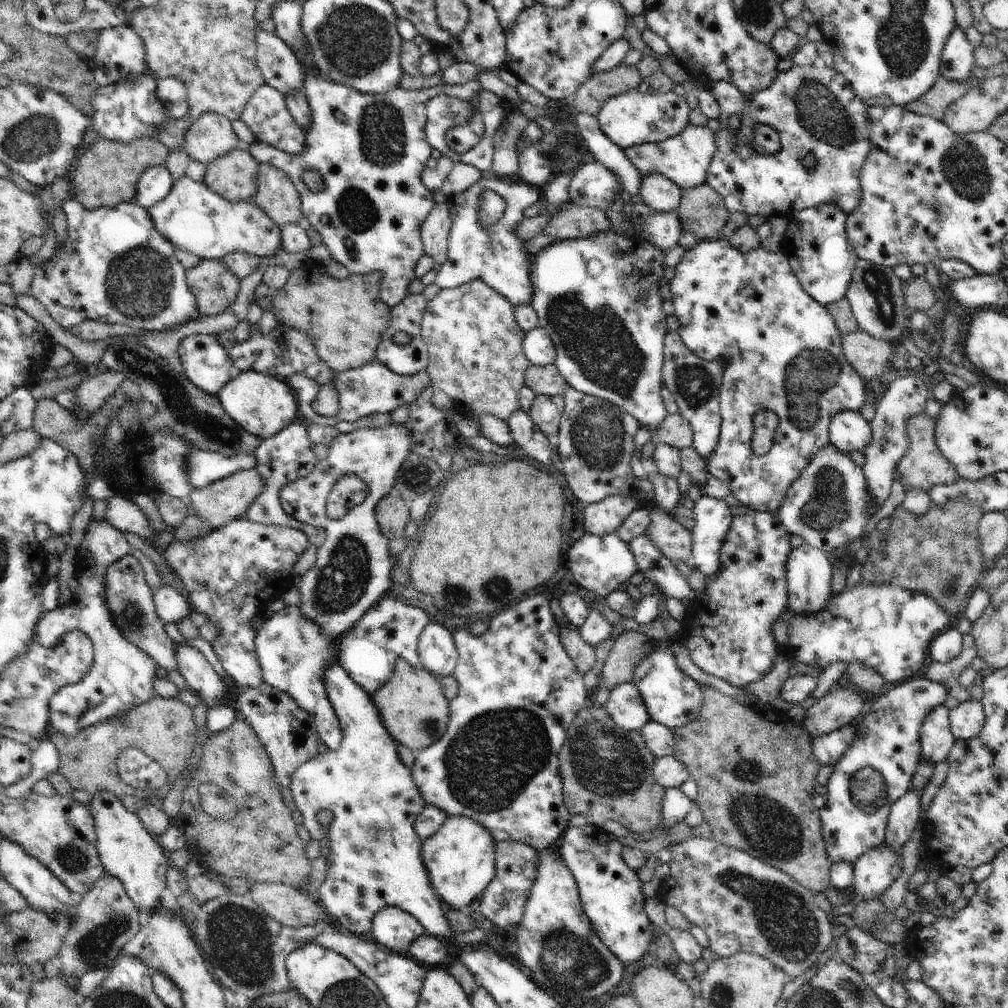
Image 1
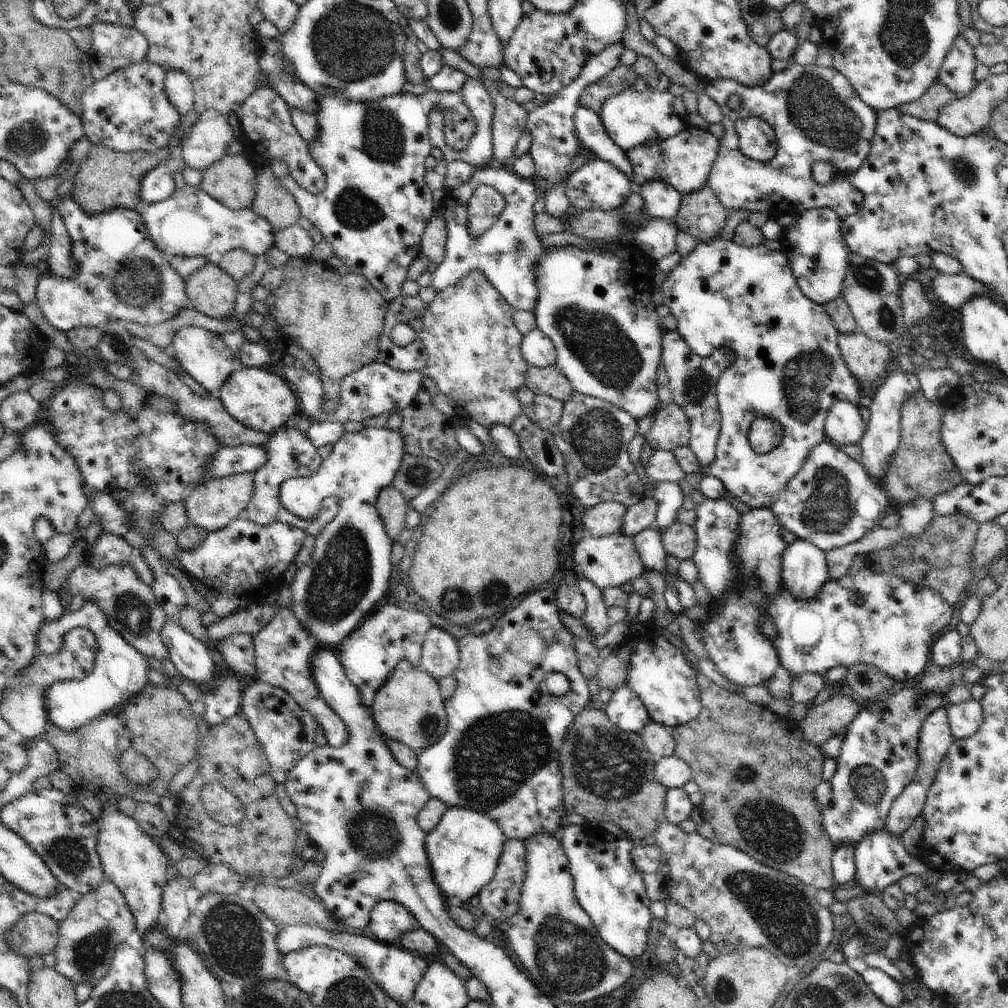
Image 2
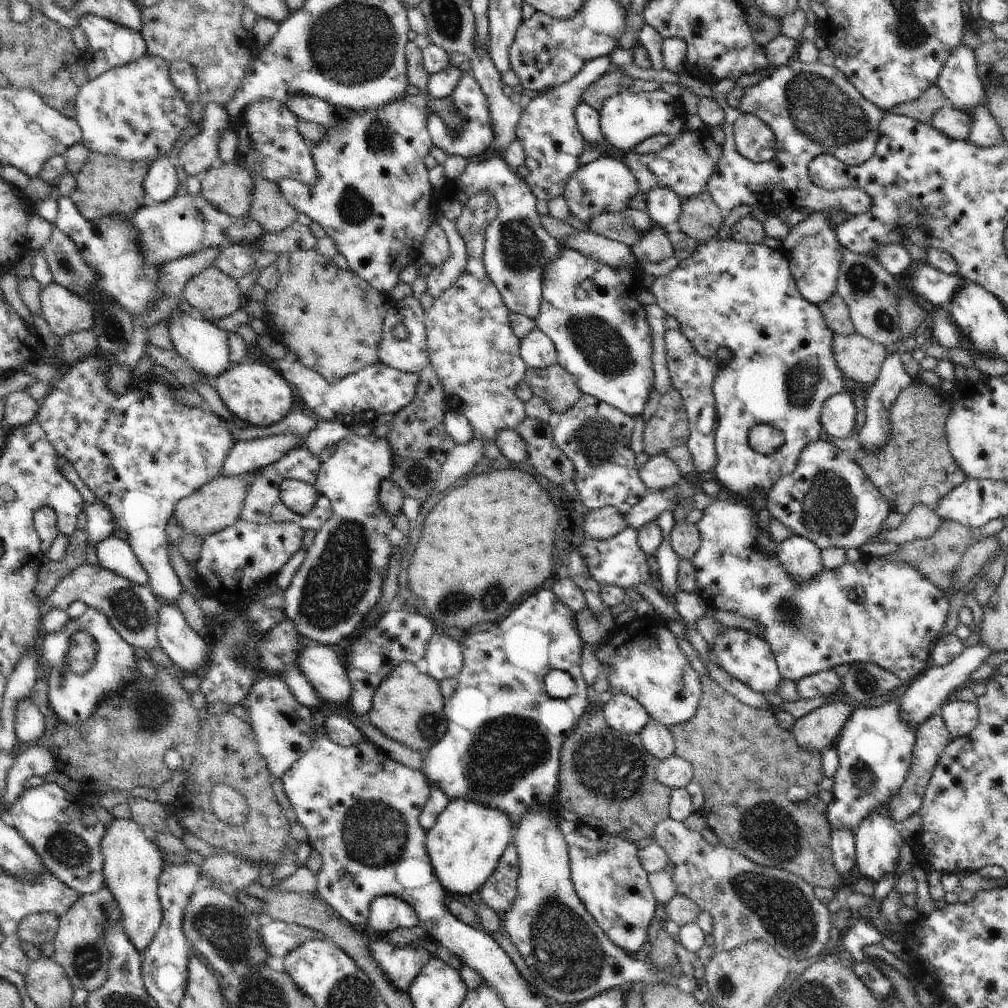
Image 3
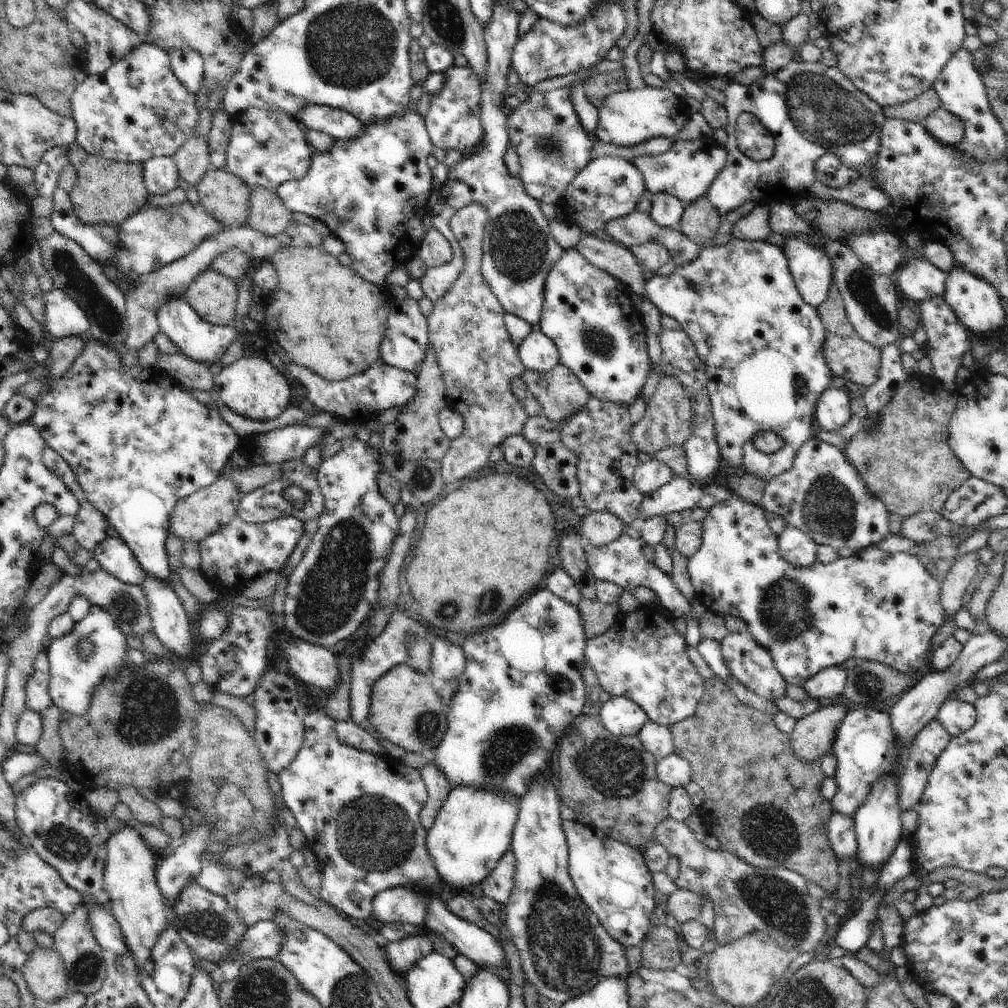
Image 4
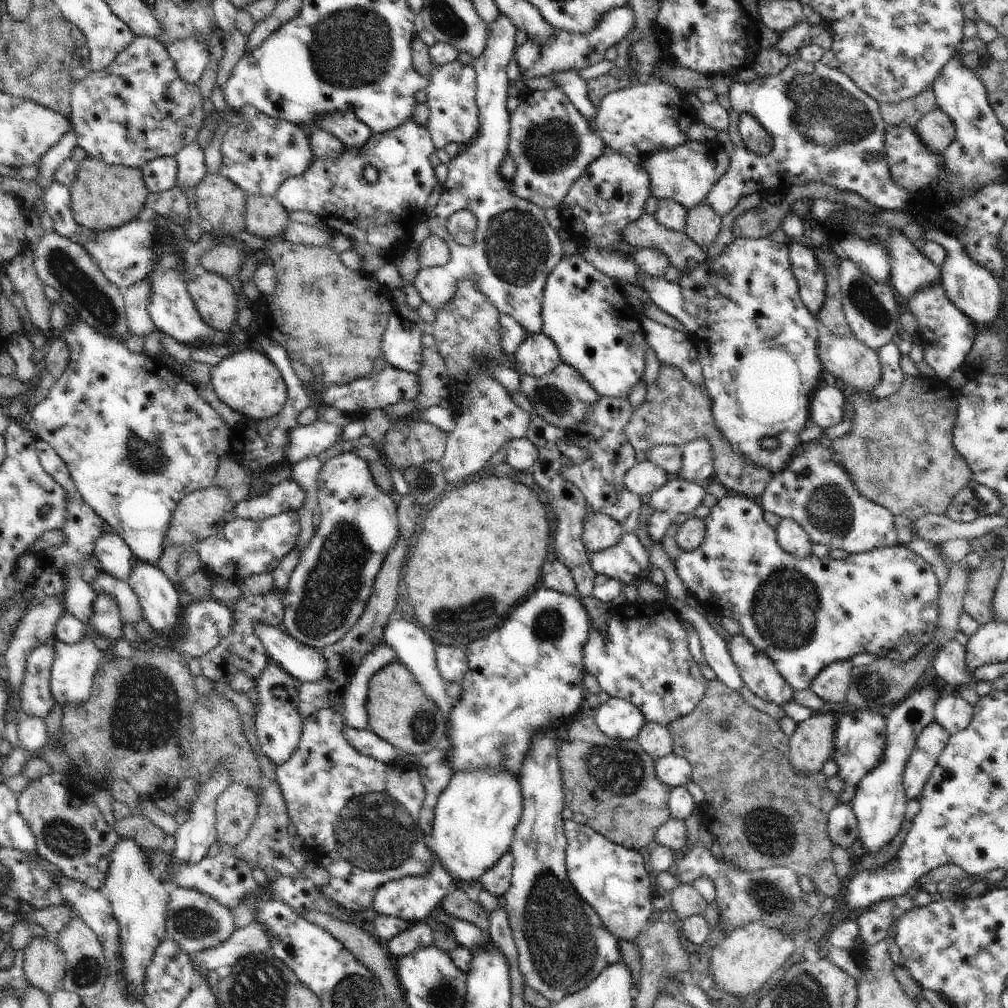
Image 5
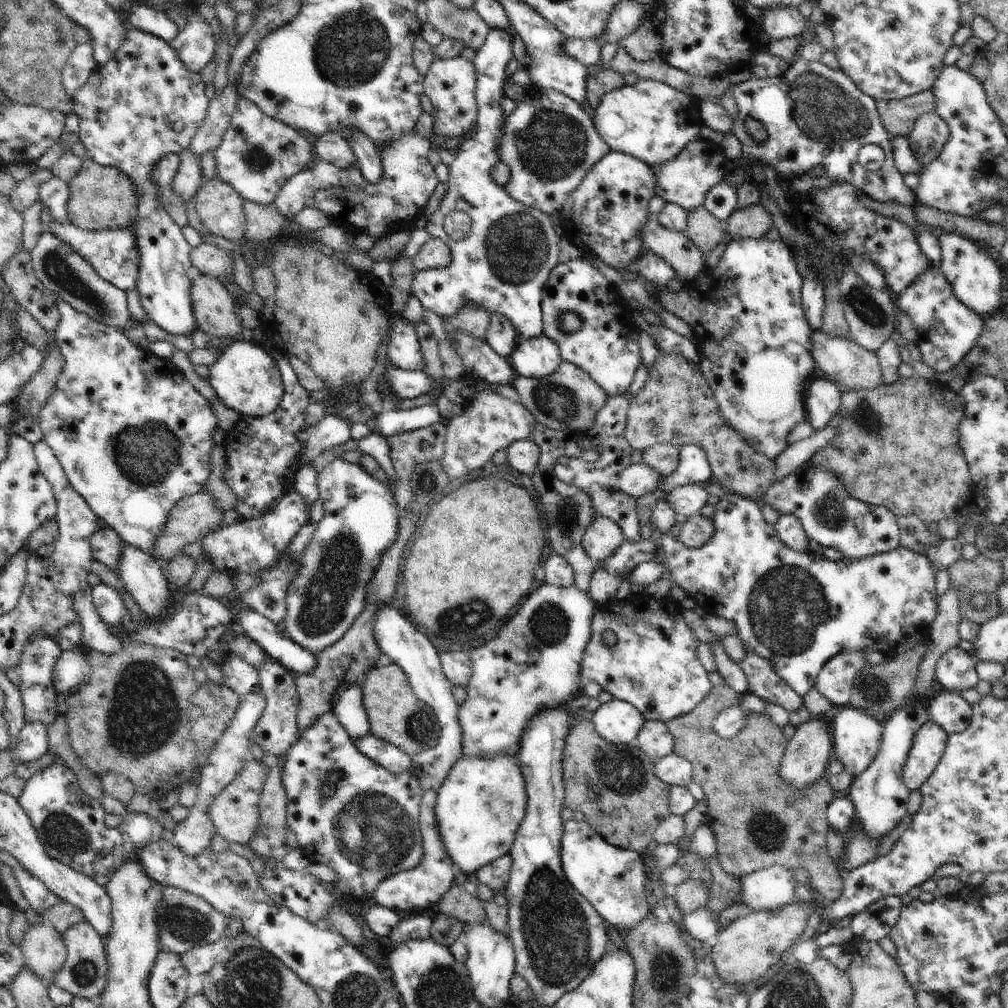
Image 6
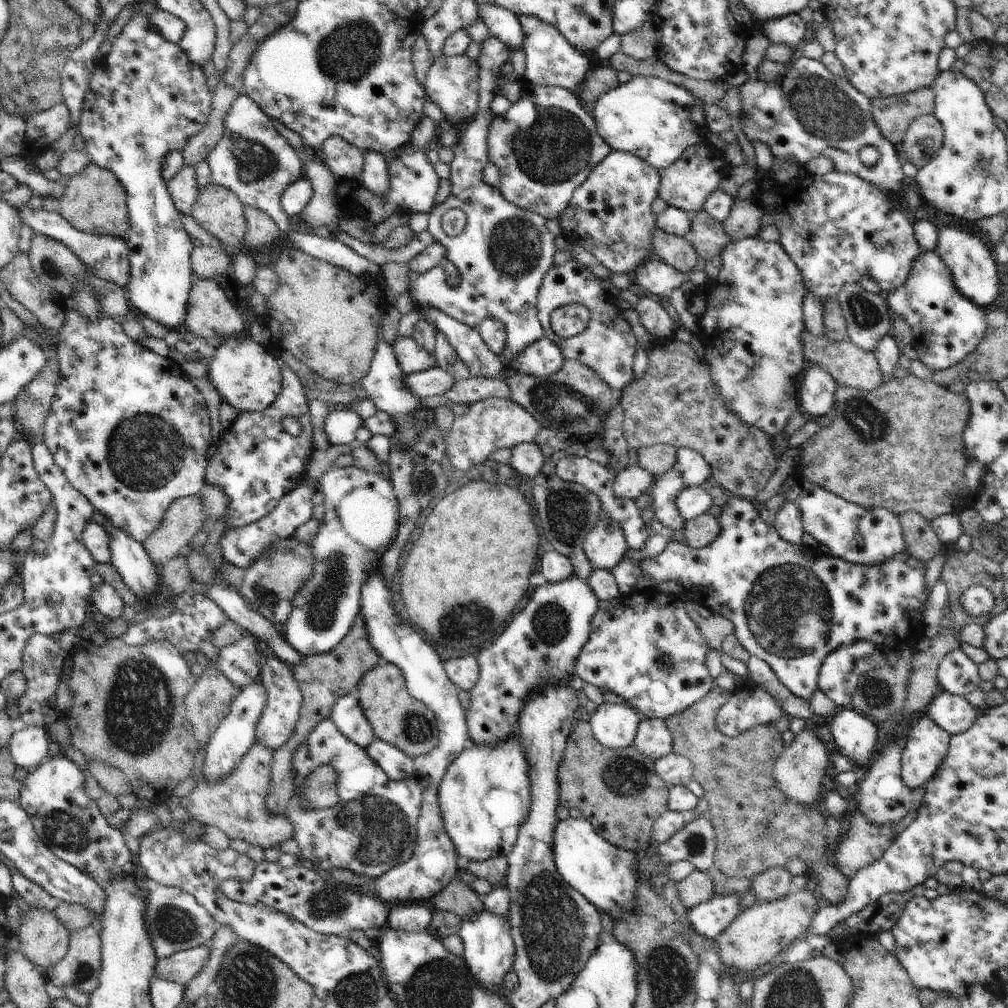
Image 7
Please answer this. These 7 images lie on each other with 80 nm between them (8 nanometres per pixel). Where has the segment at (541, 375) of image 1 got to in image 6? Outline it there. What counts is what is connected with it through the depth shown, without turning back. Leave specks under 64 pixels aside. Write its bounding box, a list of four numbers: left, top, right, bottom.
[512,361,608,433]

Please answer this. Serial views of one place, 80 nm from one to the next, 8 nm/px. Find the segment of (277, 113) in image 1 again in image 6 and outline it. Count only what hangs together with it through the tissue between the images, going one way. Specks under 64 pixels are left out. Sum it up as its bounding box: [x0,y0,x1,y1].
[215,98,312,206]

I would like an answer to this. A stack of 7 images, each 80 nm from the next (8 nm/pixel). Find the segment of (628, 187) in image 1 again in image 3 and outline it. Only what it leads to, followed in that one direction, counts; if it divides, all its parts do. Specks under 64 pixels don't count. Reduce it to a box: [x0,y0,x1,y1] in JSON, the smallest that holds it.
[575,102,623,159]

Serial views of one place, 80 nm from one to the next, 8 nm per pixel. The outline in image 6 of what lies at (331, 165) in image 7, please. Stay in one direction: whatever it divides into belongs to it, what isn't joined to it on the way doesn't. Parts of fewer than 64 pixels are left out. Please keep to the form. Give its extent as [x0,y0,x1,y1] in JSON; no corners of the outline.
[313,131,357,169]

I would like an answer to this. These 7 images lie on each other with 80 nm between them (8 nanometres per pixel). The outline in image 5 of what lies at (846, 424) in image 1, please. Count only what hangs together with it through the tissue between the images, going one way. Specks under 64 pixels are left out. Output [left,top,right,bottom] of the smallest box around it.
[809,381,847,430]

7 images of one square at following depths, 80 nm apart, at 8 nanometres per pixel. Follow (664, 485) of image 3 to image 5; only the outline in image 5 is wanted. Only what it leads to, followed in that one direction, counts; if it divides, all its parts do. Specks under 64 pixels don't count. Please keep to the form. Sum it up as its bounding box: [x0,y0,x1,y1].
[624,460,672,499]

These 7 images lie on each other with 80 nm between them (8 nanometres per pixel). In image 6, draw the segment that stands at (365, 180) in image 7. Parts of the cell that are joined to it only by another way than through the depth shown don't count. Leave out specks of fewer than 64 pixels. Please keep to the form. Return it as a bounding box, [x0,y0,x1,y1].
[346,131,382,184]

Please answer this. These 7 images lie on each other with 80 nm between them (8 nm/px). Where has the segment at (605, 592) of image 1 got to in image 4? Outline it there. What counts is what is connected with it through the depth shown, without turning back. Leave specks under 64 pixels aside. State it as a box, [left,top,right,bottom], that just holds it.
[585,524,691,620]

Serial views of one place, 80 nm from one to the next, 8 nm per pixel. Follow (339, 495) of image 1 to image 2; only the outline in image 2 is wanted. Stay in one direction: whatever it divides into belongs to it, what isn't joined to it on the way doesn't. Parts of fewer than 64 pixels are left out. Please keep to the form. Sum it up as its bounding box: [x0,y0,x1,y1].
[239,427,339,539]

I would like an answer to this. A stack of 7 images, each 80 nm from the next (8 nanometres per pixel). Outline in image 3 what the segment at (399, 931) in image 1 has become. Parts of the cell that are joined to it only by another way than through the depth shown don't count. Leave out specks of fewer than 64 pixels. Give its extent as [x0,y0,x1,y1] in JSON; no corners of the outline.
[370,895,419,935]

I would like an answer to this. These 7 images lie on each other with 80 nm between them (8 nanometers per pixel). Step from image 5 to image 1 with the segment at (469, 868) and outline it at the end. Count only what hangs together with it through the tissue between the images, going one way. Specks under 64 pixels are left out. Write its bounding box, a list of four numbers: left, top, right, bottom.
[421,816,495,910]

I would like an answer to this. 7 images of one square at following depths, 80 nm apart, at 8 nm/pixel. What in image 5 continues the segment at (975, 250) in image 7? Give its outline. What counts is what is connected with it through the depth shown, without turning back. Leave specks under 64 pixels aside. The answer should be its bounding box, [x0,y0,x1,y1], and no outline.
[921,228,1002,326]

